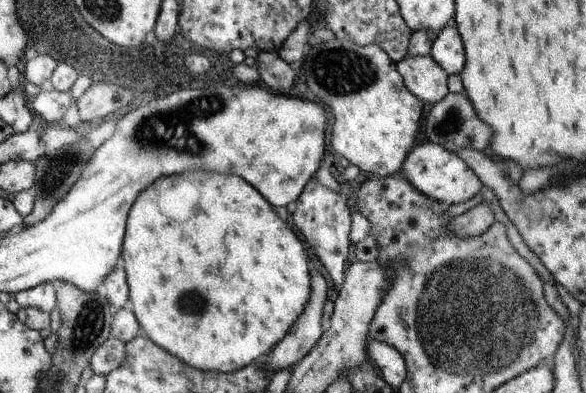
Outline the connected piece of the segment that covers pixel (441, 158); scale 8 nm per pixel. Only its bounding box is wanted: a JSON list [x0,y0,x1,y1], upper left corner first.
[402,139,484,207]

